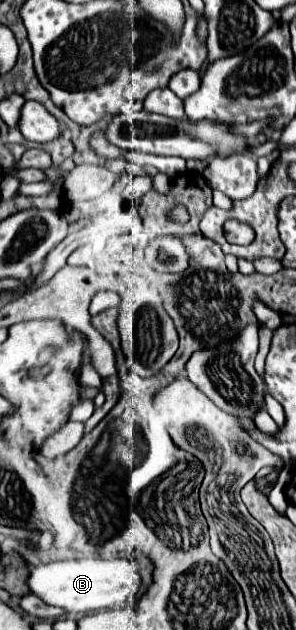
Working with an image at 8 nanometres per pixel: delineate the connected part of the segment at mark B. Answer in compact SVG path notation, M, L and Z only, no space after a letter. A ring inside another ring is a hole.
M76 558L58 560L32 568L28 586L46 604L60 606L74 614L88 614L98 610L108 610L112 606L124 606L130 596L134 596L142 586L142 562L136 558Z

